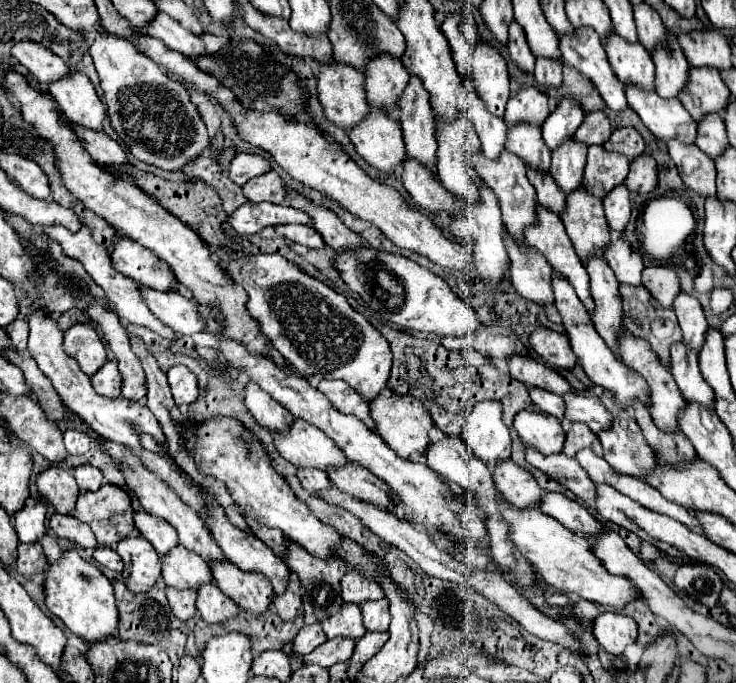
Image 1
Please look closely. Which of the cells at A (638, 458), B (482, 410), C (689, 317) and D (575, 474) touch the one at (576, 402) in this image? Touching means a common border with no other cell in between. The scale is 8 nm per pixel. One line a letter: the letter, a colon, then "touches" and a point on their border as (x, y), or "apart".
A: touches (607, 427)
B: apart
C: apart
D: apart

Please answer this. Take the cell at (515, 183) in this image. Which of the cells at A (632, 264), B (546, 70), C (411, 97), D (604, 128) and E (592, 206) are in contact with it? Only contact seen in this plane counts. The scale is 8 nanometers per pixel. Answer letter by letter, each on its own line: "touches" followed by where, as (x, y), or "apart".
A: apart
B: apart
C: apart
D: apart
E: apart

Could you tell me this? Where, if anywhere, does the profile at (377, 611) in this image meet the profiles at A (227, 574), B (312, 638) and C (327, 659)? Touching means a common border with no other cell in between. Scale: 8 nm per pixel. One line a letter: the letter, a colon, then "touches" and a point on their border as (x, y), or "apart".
A: apart
B: apart
C: apart

